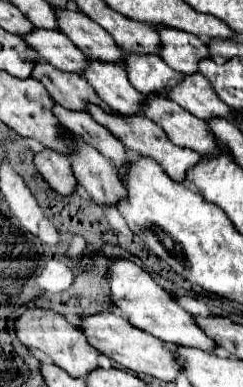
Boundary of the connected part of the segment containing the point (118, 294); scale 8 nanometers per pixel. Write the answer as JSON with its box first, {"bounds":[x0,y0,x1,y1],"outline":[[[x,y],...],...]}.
{"bounds":[109,259,217,351],"outline":[[[115,259],[111,261],[111,273],[109,273],[109,283],[111,283],[111,291],[113,291],[113,299],[115,299],[115,307],[117,313],[127,319],[129,323],[133,323],[135,327],[155,335],[157,339],[175,345],[175,347],[195,347],[201,351],[215,351],[217,343],[213,339],[209,339],[195,323],[195,317],[191,313],[187,313],[177,301],[175,297],[165,291],[163,287],[159,287],[153,277],[149,273],[145,273],[139,265],[135,265],[129,259]]]}

